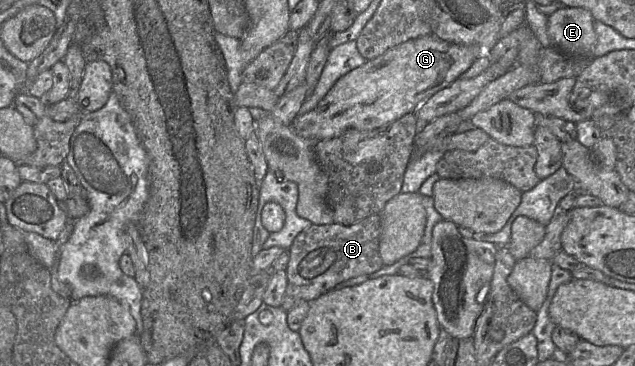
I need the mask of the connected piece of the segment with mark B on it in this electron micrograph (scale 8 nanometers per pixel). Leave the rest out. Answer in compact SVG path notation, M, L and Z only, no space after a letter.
M380 214L353 225L312 224L299 233L288 250L287 288L281 307L288 312L298 301L312 301L349 279L377 272L384 265L379 255Z

